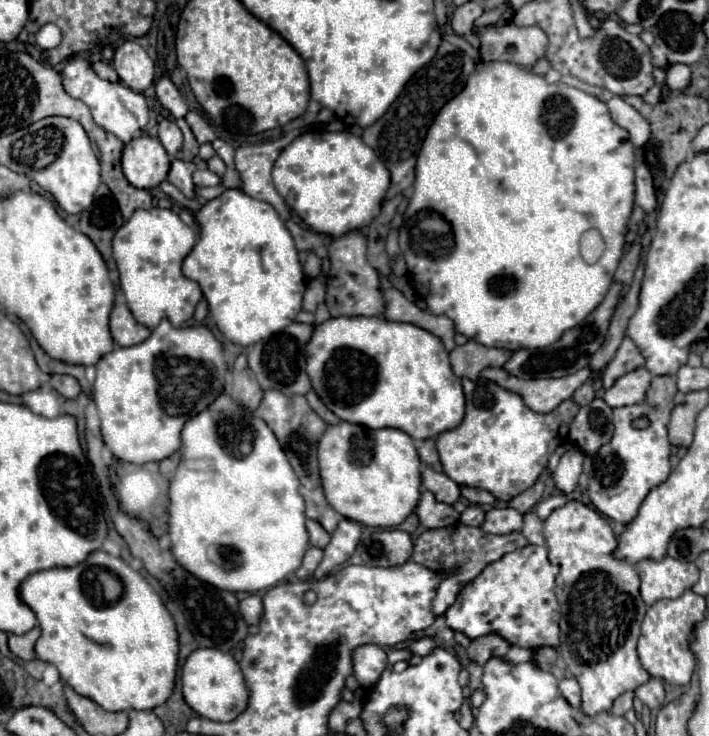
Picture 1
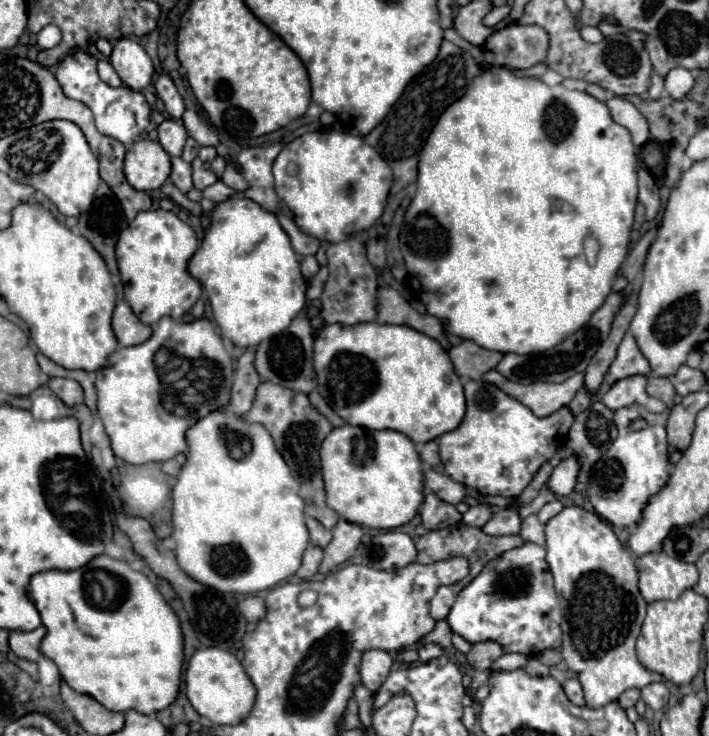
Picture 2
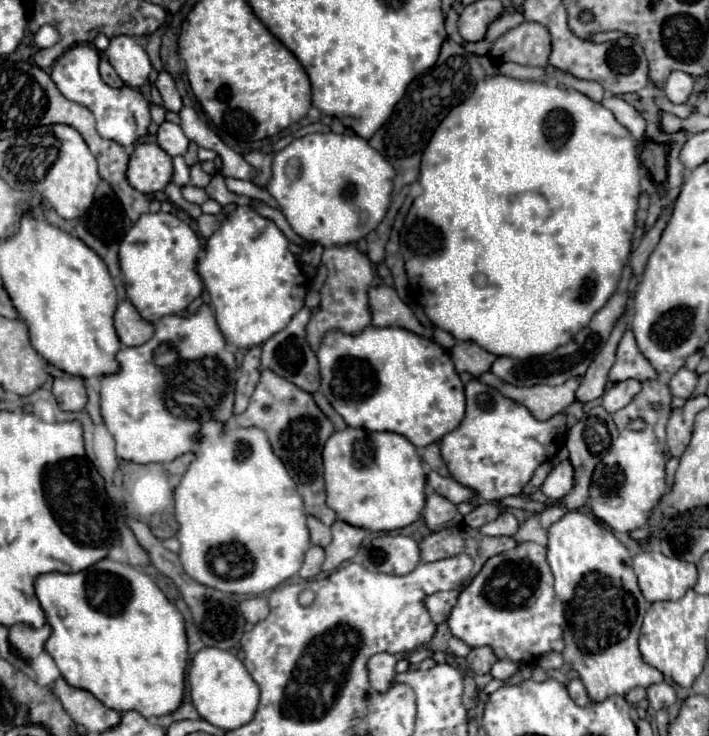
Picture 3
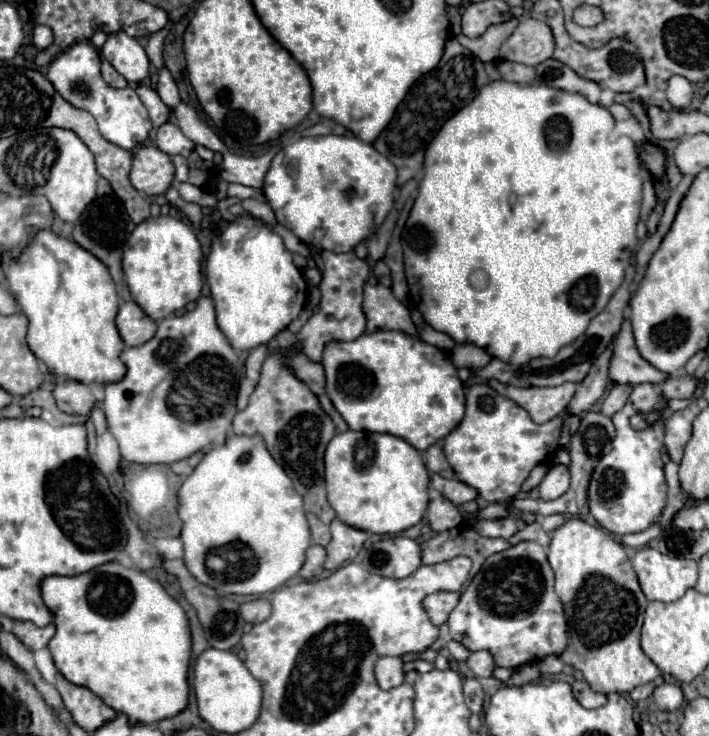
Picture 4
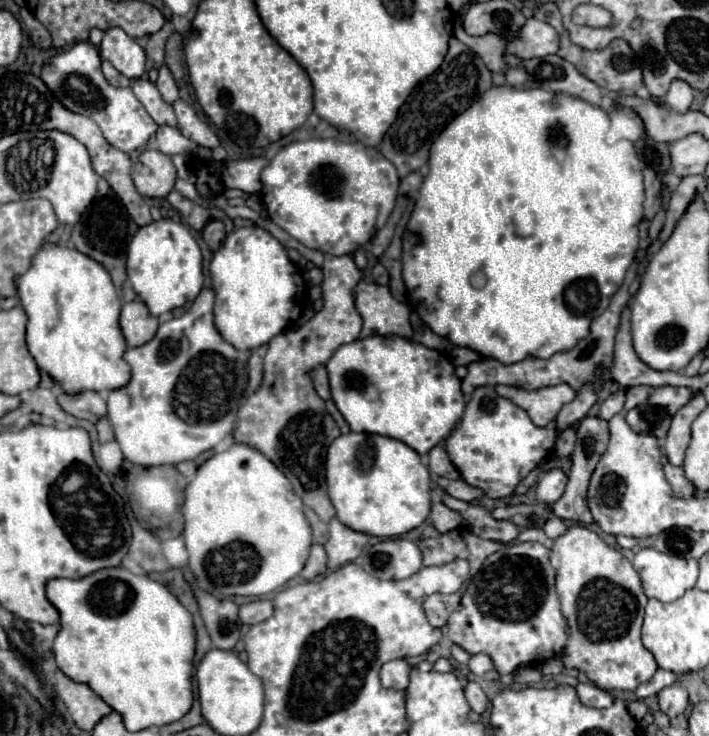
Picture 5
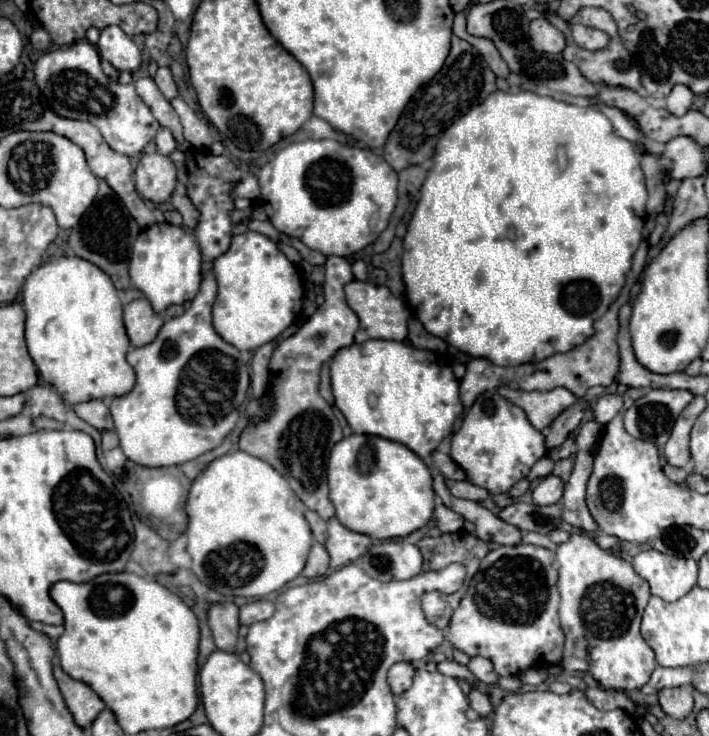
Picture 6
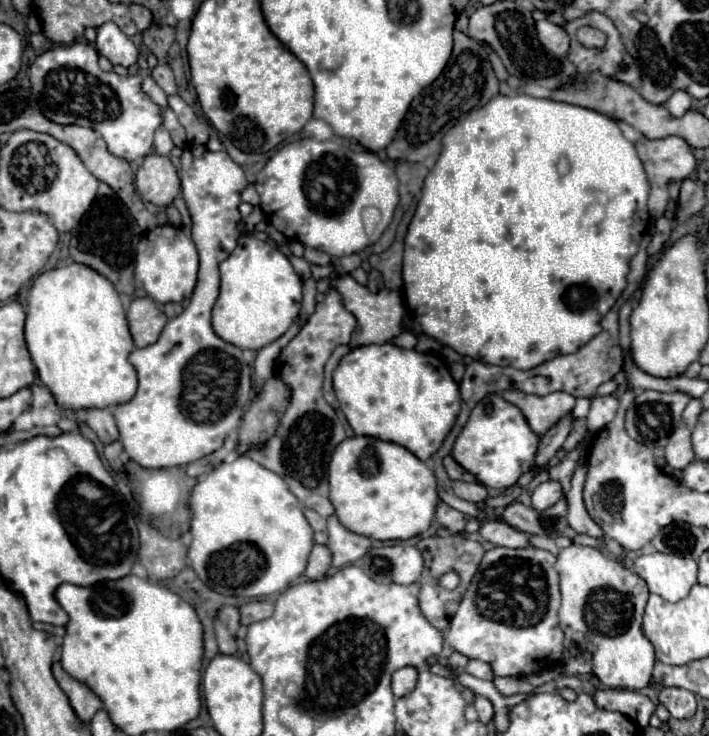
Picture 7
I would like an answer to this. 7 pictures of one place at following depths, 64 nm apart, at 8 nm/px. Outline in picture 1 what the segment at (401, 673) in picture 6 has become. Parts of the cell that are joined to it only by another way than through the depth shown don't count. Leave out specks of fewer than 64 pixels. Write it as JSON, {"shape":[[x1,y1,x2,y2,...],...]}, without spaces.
{"shape":[[360,646,354,652,354,676,362,688,372,688,386,670,386,652,380,646]]}

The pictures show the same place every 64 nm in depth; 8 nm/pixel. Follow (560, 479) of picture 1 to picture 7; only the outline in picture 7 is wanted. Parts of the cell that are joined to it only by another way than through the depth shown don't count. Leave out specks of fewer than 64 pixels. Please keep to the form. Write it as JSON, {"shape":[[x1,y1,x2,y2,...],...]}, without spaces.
{"shape":[[548,480,548,482,542,482,534,492,532,492,532,508,542,512,550,506,554,506,562,496,562,488,560,484]]}

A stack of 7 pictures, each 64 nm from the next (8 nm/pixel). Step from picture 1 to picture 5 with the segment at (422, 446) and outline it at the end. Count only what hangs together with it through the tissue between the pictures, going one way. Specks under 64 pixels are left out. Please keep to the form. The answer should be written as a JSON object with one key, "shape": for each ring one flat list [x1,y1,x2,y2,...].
{"shape":[[436,446,436,448,430,450,428,456,430,456,430,472,434,472,438,476,444,476,444,478,450,478,450,480,458,480,460,478,460,472,450,462,446,450,442,450,440,446]]}

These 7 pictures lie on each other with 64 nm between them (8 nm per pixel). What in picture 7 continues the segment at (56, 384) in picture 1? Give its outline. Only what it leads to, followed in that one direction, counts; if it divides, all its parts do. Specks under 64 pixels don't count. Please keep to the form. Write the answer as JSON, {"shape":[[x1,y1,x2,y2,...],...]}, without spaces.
{"shape":[[110,408,86,410,84,418,86,418,86,424,98,434,98,438,102,440,104,446,118,440,118,428,116,428,116,422,114,422]]}

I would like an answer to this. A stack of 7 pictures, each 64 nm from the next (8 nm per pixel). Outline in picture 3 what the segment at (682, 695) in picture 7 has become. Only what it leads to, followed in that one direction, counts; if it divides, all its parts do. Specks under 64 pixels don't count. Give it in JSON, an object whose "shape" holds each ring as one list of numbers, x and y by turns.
{"shape":[[660,682,660,684,652,684,648,688,648,700,650,700,650,706,654,710,662,710,662,708,672,706,678,700,678,696,676,696,676,690,670,684]]}

